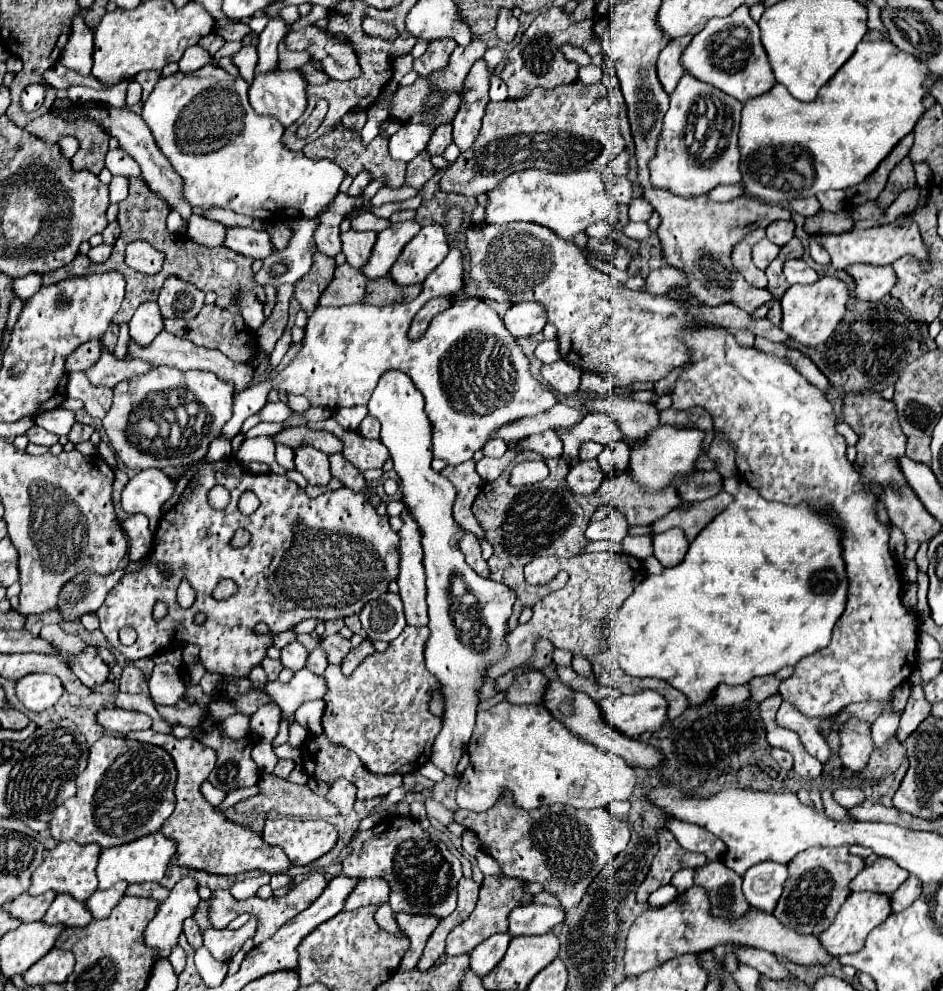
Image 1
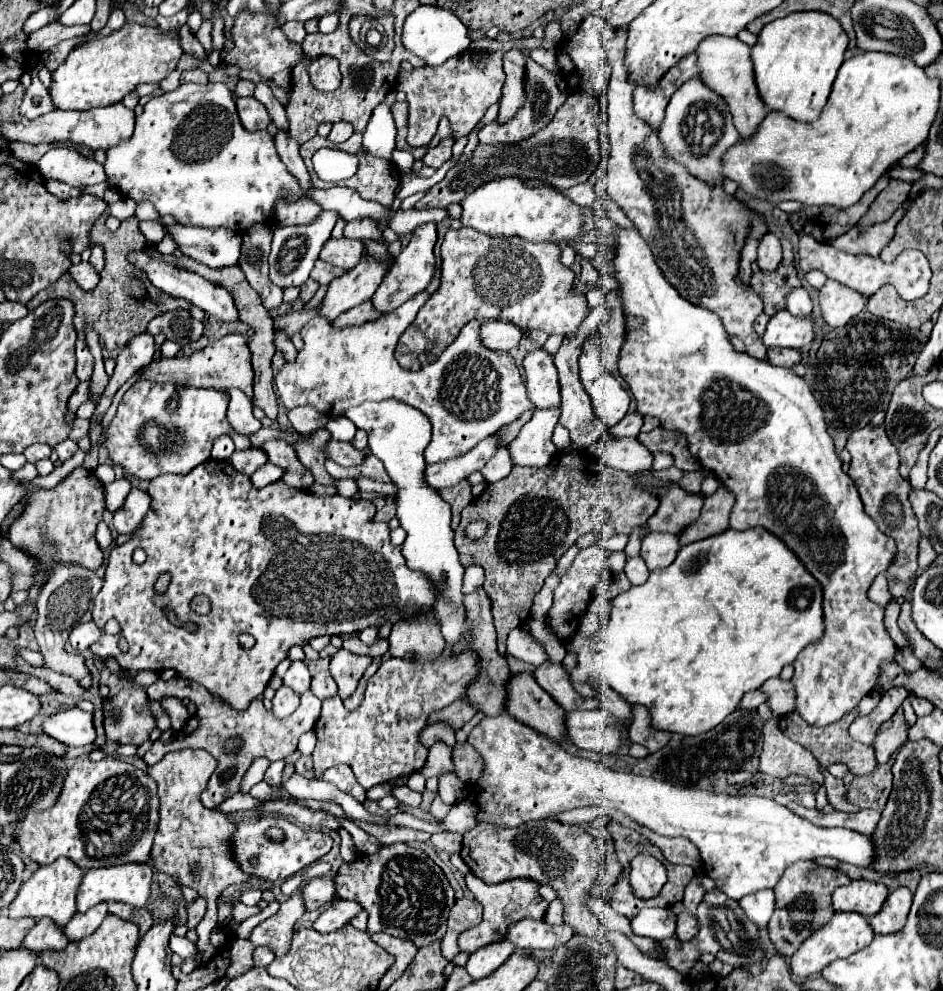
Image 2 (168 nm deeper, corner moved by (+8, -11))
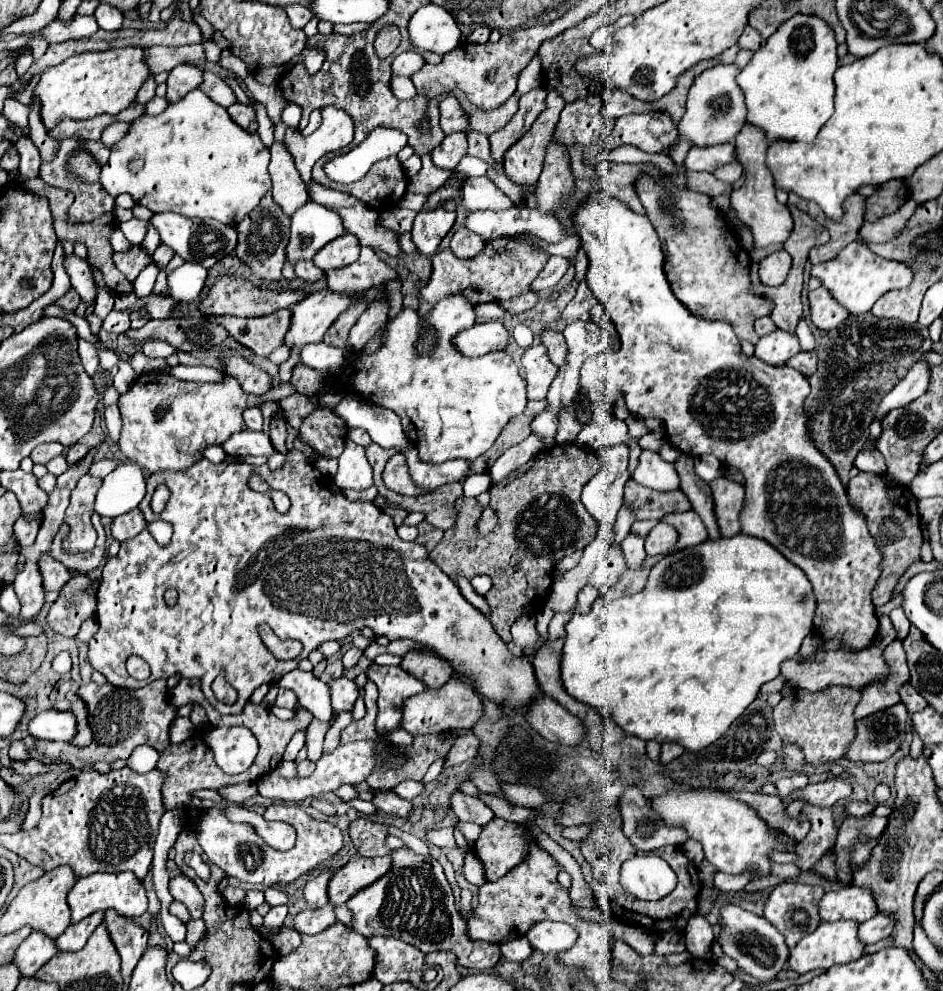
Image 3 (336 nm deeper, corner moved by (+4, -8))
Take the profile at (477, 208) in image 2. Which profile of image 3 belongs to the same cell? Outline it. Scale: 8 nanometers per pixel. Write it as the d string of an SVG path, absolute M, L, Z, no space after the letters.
M469 177L461 189L459 203L471 211L505 211L511 209L511 199L489 179L489 177Z

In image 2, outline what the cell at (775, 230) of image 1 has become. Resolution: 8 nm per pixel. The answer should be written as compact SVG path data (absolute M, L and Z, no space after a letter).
M765 234L759 244L759 254L757 254L757 266L763 272L775 272L781 264L781 242L775 234Z

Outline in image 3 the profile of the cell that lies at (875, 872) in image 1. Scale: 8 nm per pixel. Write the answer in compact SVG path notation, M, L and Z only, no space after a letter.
M843 885L823 895L819 903L819 915L823 921L855 919L857 923L863 923L877 915L877 905L873 905L873 893L869 893L869 889Z

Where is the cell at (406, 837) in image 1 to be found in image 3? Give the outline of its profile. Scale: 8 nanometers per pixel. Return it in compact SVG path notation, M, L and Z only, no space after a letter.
M407 847L391 851L391 867L385 877L379 877L375 885L369 885L355 893L347 907L353 911L353 923L361 935L373 937L395 937L411 943L423 953L437 949L453 951L459 965L467 969L493 969L499 961L499 945L485 941L469 941L467 923L459 917L459 911L453 903L451 885L443 873L443 867L431 855L417 855Z

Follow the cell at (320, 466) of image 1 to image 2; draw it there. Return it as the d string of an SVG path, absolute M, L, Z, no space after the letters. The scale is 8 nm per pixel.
M267 440L259 448L267 454L269 462L281 466L285 472L305 472L307 470L303 464L299 464L297 454L293 452L293 446L287 444L285 440Z

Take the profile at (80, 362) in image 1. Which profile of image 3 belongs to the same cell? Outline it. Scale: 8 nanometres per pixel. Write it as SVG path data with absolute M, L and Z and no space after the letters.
M79 339L79 357L81 357L81 363L83 363L85 371L89 375L95 375L95 371L99 367L99 357L97 357L95 345L85 341L85 339Z

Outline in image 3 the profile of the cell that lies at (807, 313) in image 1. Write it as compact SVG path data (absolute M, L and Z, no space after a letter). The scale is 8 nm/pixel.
M775 329L773 333L761 337L755 345L755 355L769 365L783 365L789 357L797 355L799 351L801 345L797 335L783 329Z

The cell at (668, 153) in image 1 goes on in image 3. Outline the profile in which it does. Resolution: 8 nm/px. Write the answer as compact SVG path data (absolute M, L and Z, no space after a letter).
M715 65L695 77L681 121L677 123L679 135L693 147L713 147L719 143L733 141L745 125L745 95L737 85L739 69L735 65Z

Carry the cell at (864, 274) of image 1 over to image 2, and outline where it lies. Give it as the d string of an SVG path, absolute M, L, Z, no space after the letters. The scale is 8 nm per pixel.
M827 280L825 286L819 290L819 306L821 306L821 318L831 328L845 326L853 316L857 316L865 308L865 300L857 296L851 288L845 288L843 284L837 284L833 280Z

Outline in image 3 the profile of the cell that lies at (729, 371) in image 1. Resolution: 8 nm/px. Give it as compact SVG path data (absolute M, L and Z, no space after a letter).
M605 191L593 193L589 195L589 199L581 205L581 209L577 209L575 213L575 223L577 223L577 235L581 237L581 247L587 251L589 257L589 271L587 271L587 283L589 289L595 293L595 297L605 305L611 321L615 323L617 331L619 331L619 339L621 339L621 347L615 353L609 353L609 379L613 381L613 389L621 391L625 395L627 401L627 409L637 415L637 417L659 417L665 427L667 427L667 435L669 441L681 449L687 455L715 455L725 467L735 467L743 473L745 477L745 501L743 501L743 509L739 513L739 521L741 521L741 529L747 535L759 537L759 539L767 539L775 549L779 549L791 563L795 563L797 567L801 567L805 571L805 575L809 577L811 585L813 585L813 593L817 597L817 613L815 613L815 629L819 633L819 637L823 641L839 641L843 651L863 651L867 647L873 645L873 641L877 639L879 633L879 619L875 615L875 607L871 601L871 591L873 585L877 583L879 575L881 575L881 551L877 549L877 541L873 541L873 537L869 537L869 529L865 525L865 517L861 517L861 513L857 513L857 509L853 509L853 505L849 505L849 495L847 489L841 485L841 479L837 477L837 471L833 471L833 465L827 457L821 457L821 451L817 449L813 437L809 435L809 415L805 413L803 405L805 399L811 391L809 381L805 375L797 373L797 369L791 369L787 365L765 365L765 361L761 361L759 357L747 357L741 351L739 339L733 333L733 327L725 321L709 321L703 317L697 317L693 313L689 313L689 309L685 309L685 305L681 305L681 301L677 301L677 297L673 295L667 277L663 273L663 251L661 251L661 243L657 239L657 233L651 225L651 221L645 215L637 215L631 209L627 209L621 201L613 199L611 195L607 195Z

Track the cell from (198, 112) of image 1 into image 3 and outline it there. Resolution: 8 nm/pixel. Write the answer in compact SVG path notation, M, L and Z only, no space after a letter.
M193 89L181 101L169 103L161 115L141 115L131 121L125 137L111 147L111 157L101 171L101 185L113 197L119 193L129 193L135 203L149 207L153 213L173 211L185 217L211 217L225 225L237 225L271 189L267 165L269 147L263 145L259 133L247 133L245 129L237 127L225 107L211 101L201 89Z

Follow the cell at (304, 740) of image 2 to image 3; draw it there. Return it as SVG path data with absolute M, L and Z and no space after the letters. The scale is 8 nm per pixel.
M289 671L277 685L295 691L299 705L307 707L321 723L331 719L333 707L329 701L329 687L319 677L315 677L313 671Z

